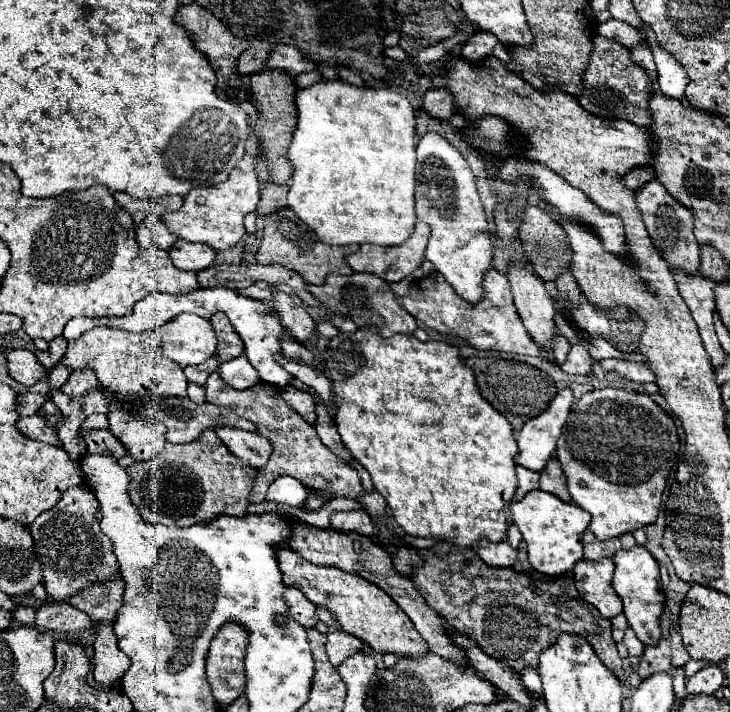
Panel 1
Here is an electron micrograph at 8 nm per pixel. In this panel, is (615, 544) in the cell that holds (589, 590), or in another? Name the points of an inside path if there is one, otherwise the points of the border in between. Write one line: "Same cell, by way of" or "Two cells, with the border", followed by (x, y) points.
Two cells, with the border (584, 558), (595, 561), (604, 558), (612, 558)

